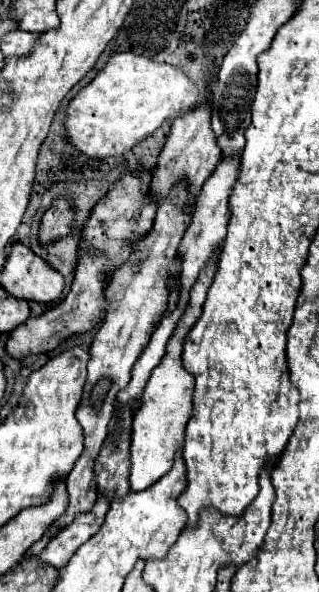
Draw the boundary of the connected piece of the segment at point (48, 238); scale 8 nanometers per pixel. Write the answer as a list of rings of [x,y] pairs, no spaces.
[[[57,197],[53,205],[43,213],[43,219],[41,219],[41,229],[39,229],[41,247],[47,247],[71,235],[73,225],[75,225],[75,209],[69,197]]]

